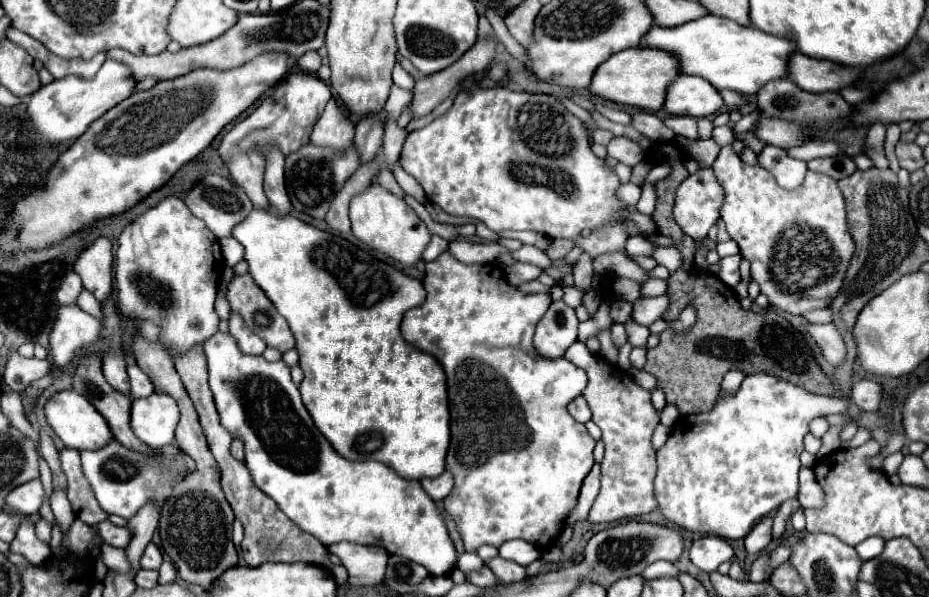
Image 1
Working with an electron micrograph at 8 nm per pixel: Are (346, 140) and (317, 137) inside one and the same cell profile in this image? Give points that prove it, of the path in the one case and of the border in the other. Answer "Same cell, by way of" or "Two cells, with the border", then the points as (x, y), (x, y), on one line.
Same cell, by way of (332, 140)

